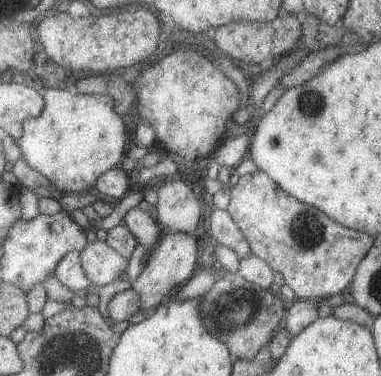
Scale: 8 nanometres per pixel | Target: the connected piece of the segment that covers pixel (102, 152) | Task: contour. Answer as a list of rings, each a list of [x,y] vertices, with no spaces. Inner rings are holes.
[[[43,89],[47,108],[42,117],[28,120],[27,132],[17,142],[28,163],[43,173],[59,194],[94,191],[99,177],[118,167],[126,149],[126,125],[108,94],[70,93],[65,89]]]

